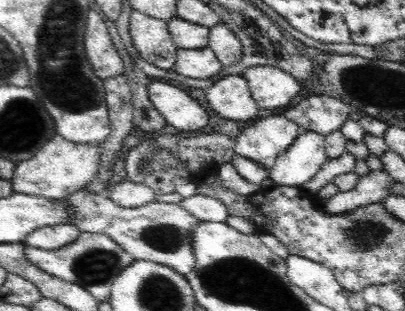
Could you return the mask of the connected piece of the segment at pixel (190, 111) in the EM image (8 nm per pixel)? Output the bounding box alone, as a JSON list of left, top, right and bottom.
[148,81,208,132]

